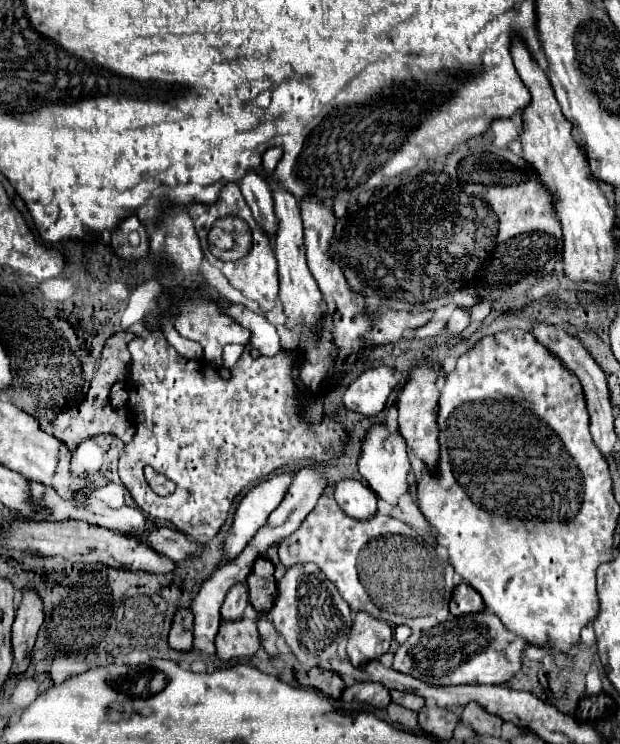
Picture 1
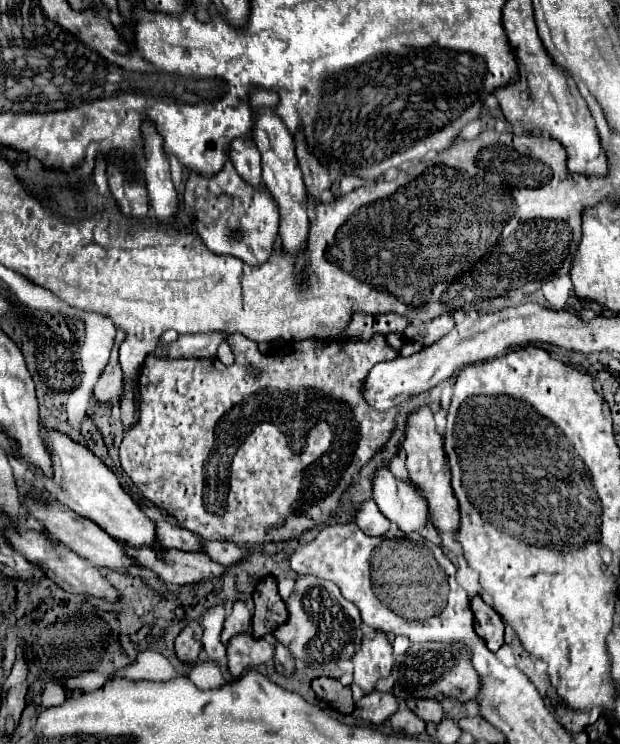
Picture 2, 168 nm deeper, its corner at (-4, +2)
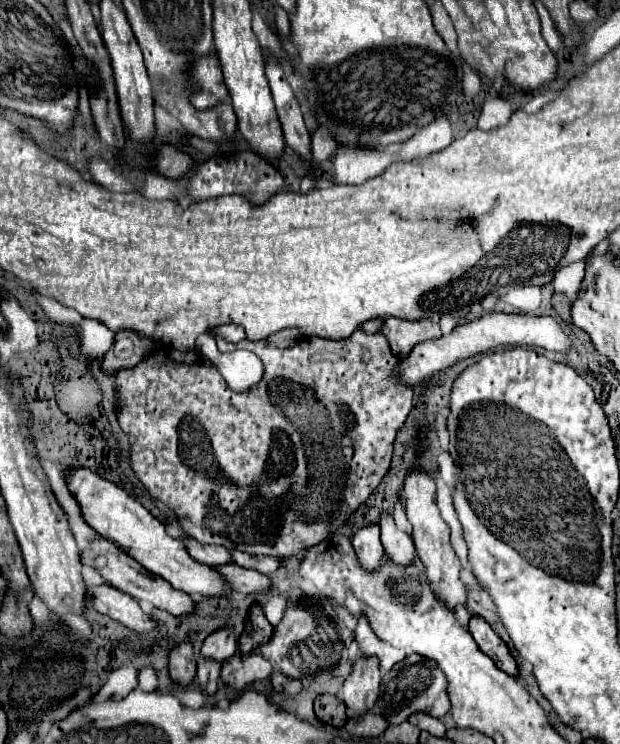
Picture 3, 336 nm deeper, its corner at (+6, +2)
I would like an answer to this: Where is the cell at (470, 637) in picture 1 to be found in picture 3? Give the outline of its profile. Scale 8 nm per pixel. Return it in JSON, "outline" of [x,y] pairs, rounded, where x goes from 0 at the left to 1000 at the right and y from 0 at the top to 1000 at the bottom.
{"outline":[[[671,878],[658,880],[616,910],[613,937],[600,956],[623,964],[626,972],[648,972],[668,956],[684,956],[684,958],[694,958],[697,964],[713,964],[716,958],[726,956],[723,913],[700,886],[690,886]]]}

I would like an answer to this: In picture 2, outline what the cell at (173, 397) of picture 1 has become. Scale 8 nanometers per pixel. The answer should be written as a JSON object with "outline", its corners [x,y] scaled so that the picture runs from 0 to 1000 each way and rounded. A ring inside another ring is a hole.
{"outline":[[[381,448],[368,453],[368,464],[374,466],[374,474],[381,477],[381,488],[365,493],[352,483],[252,483],[248,477],[239,477],[226,507],[226,563],[219,571],[213,571],[200,593],[194,598],[194,622],[197,630],[206,636],[206,641],[223,652],[229,665],[242,671],[248,679],[265,684],[271,692],[277,692],[290,708],[306,711],[319,716],[329,727],[374,727],[374,730],[390,730],[390,733],[416,733],[416,730],[455,730],[455,727],[471,727],[481,724],[487,716],[500,714],[503,708],[526,703],[535,690],[545,681],[545,673],[552,663],[568,652],[568,641],[623,598],[626,587],[639,577],[639,550],[626,550],[626,555],[606,555],[587,534],[581,534],[581,512],[594,507],[594,496],[613,485],[632,485],[645,477],[642,469],[626,464],[619,450],[603,450],[594,458],[481,458],[481,472],[471,466],[452,466],[442,469],[435,477],[419,474],[416,464]],[[410,491],[419,496],[419,509],[410,509],[400,504],[397,493]]]}

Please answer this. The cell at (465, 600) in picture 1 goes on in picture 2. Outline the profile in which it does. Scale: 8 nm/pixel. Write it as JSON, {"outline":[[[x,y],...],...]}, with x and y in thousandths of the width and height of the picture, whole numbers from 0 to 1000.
{"outline":[[[765,802],[758,810],[768,835],[768,851],[784,862],[790,875],[803,875],[813,867],[813,837],[806,827],[787,816],[777,802]]]}

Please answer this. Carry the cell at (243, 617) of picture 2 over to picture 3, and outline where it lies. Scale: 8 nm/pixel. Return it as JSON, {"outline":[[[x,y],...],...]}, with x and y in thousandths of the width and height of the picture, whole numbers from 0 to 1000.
{"outline":[[[374,840],[355,843],[352,848],[339,851],[326,864],[326,880],[348,888],[361,888],[374,883],[381,872],[384,872],[384,853]]]}

